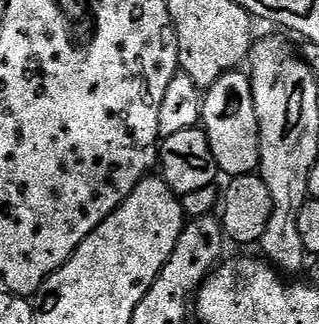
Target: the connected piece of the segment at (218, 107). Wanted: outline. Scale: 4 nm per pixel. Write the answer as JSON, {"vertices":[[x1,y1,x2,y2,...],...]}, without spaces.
{"vertices":[[245,70,227,71,214,84,205,88,201,126,208,137,208,145,212,145,212,157,216,157,216,165,223,176,253,175,259,170,262,142,258,136,258,118,250,76]]}

